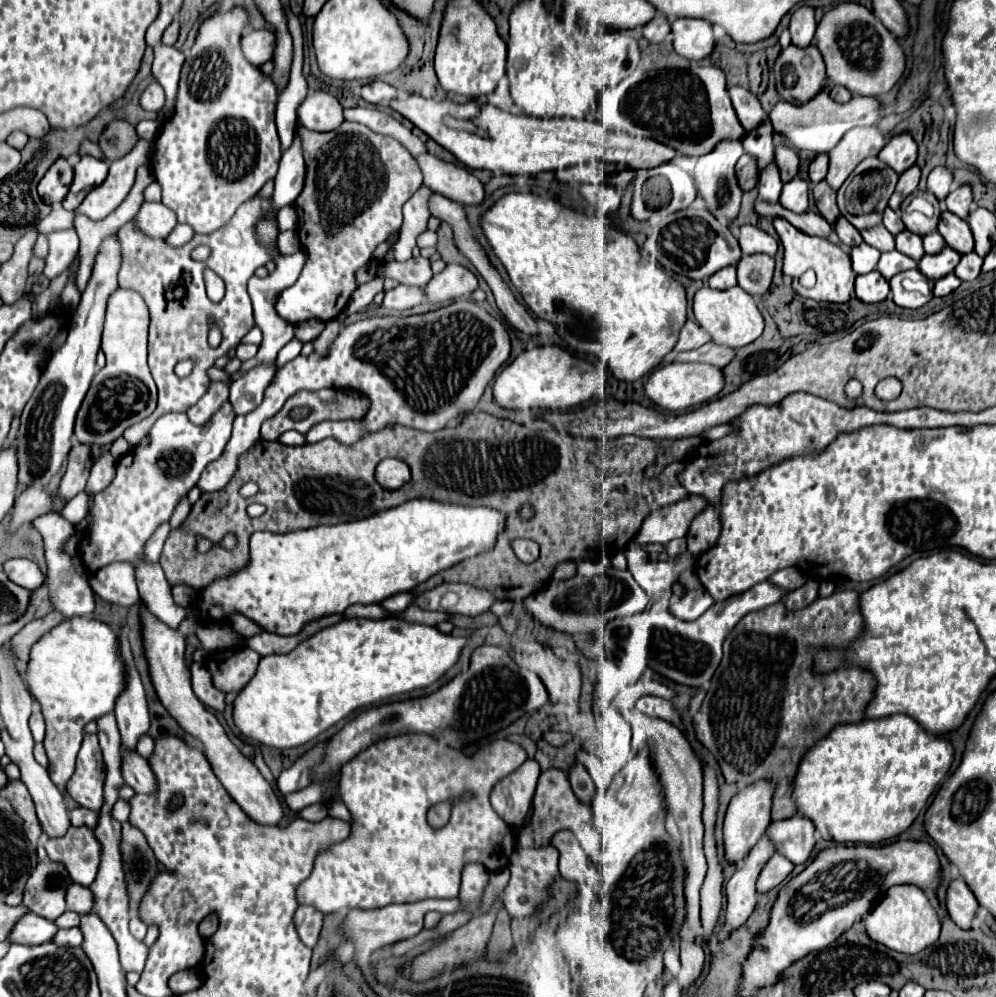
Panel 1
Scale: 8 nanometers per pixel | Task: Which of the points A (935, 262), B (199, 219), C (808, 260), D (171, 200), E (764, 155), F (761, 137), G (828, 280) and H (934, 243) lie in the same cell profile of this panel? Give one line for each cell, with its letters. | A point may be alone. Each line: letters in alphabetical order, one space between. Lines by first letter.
A
B D
C G
E F
H

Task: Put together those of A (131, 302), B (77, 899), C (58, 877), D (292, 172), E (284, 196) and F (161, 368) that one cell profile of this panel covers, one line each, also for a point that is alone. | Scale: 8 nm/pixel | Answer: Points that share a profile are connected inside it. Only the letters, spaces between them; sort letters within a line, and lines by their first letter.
A
B
C
D E
F

